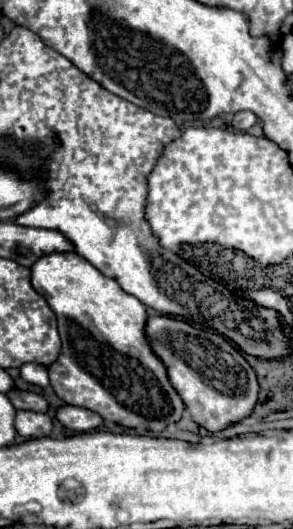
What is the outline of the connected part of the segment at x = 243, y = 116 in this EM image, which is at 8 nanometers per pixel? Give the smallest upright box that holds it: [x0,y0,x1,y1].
[231,111,259,131]

